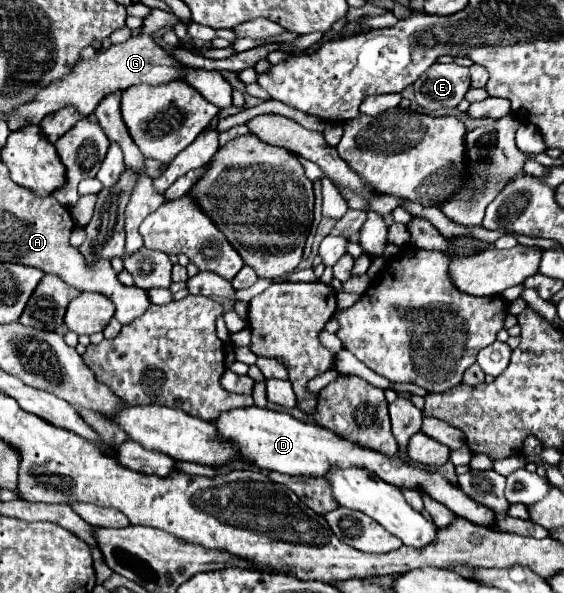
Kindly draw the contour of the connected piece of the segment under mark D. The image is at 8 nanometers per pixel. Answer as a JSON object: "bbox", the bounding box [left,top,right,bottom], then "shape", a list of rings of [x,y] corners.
{"bbox":[214,406,496,526],"shape":[[[258,406],[234,408],[234,410],[222,412],[218,416],[218,420],[214,420],[214,426],[216,426],[218,436],[236,448],[238,460],[256,464],[258,468],[264,468],[264,470],[276,470],[276,472],[290,474],[290,476],[298,476],[298,474],[324,476],[324,472],[326,472],[326,468],[330,468],[330,464],[338,464],[342,468],[364,466],[370,472],[374,472],[378,478],[382,478],[390,484],[396,484],[398,488],[424,490],[426,494],[434,496],[434,500],[448,506],[456,516],[462,516],[474,524],[490,526],[492,520],[496,518],[494,512],[490,512],[488,508],[482,508],[480,504],[474,504],[474,500],[470,500],[458,486],[452,486],[444,476],[418,470],[400,458],[388,458],[378,452],[358,448],[358,446],[342,440],[334,432],[330,432],[314,422],[300,422],[286,412],[274,412],[274,410],[258,408]]]}

